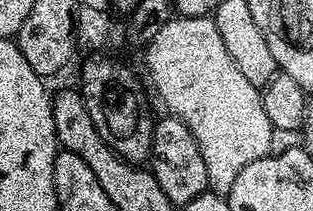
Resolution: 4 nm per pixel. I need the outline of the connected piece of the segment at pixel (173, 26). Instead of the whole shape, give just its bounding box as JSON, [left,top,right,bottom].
[145,16,276,194]

